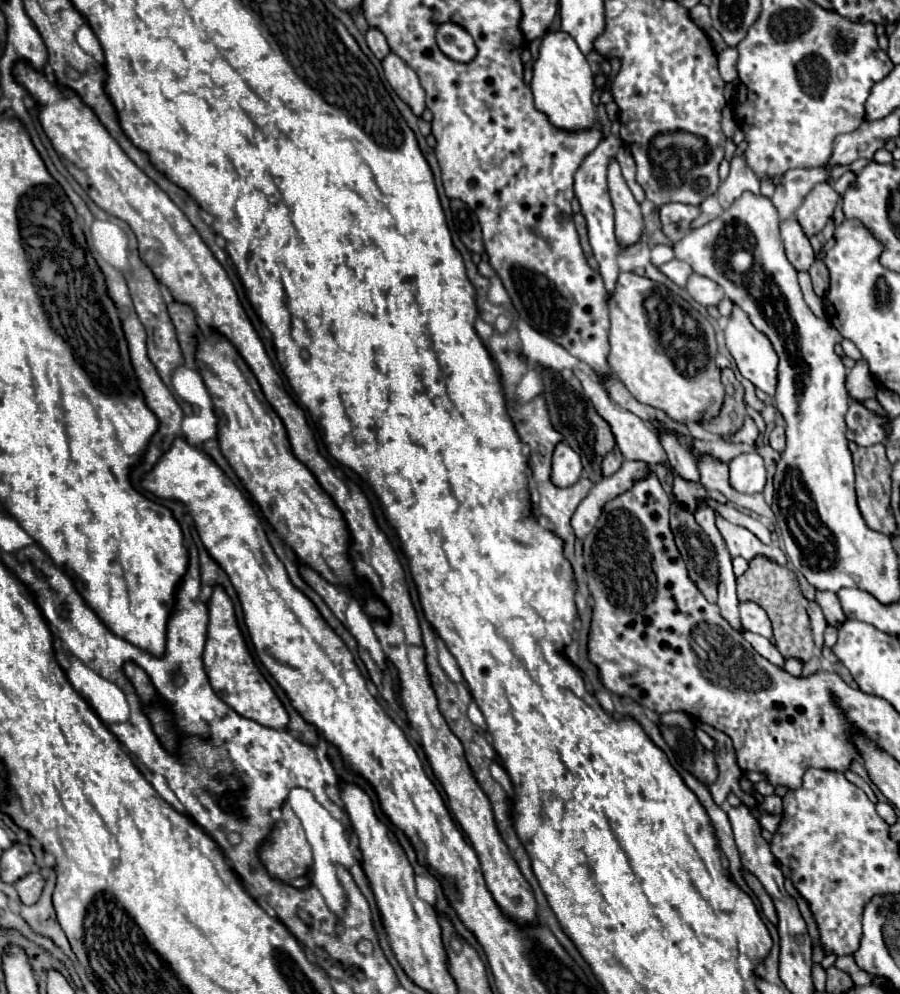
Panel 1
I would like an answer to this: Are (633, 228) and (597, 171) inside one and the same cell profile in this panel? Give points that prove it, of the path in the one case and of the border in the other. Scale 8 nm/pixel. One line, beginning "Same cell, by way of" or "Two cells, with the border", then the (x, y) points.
Two cells, with the border (615, 158), (611, 159), (611, 162), (608, 166), (608, 188), (609, 195), (611, 196), (611, 203), (613, 204), (614, 209), (616, 236), (620, 248)

